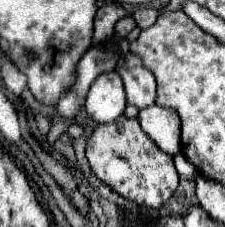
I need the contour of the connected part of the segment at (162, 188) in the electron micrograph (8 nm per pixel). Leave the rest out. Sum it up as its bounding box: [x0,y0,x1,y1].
[87,117,179,209]

